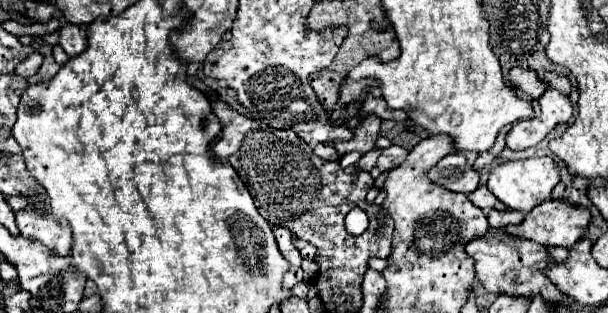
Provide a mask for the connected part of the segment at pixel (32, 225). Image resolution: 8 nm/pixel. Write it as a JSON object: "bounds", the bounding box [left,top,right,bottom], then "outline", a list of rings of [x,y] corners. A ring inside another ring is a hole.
{"bounds":[16,203,72,255],"outline":[[[44,203],[42,211],[38,209],[22,209],[16,213],[18,229],[24,237],[32,237],[44,243],[56,255],[70,255],[72,247],[72,229],[68,221],[54,219],[48,205]]]}

